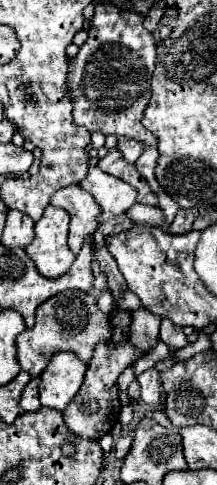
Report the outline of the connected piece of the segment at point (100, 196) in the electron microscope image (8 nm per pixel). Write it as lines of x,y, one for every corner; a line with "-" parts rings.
98,166
88,168
86,178
78,184
86,192
94,196
94,200
100,204
102,214
100,222
124,214
134,202
136,202
136,188
122,182
120,178
114,178
110,174
104,174

